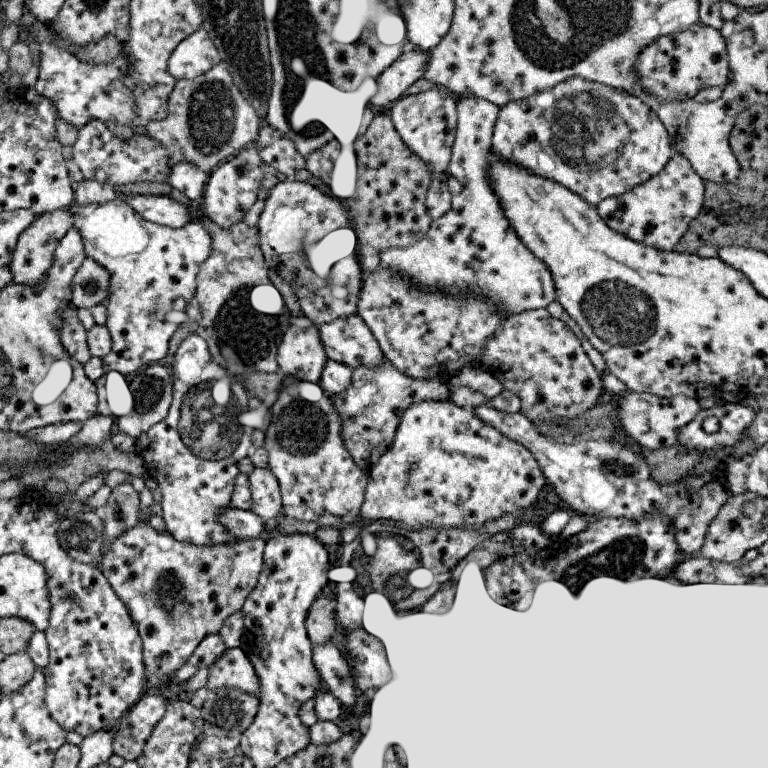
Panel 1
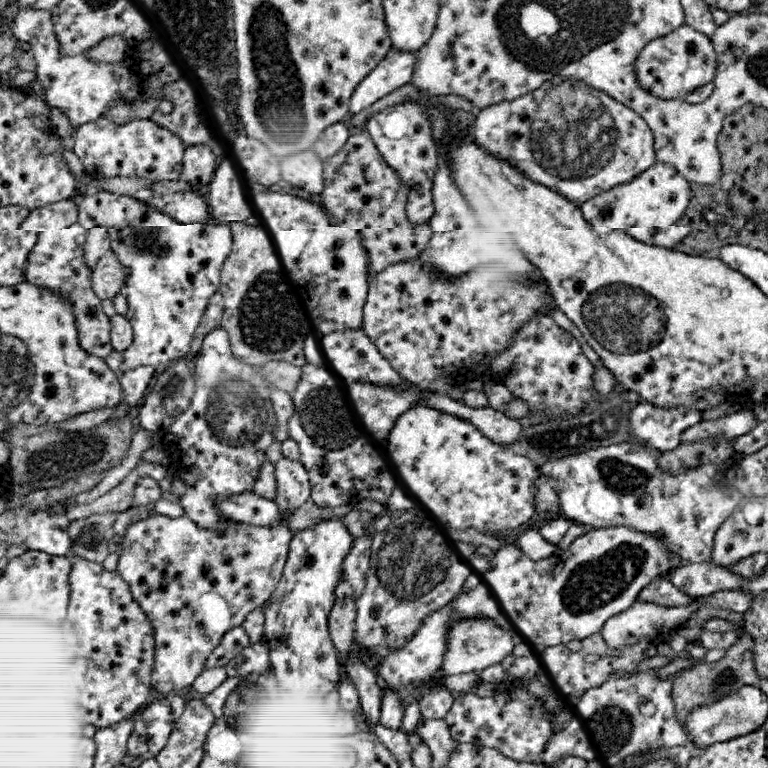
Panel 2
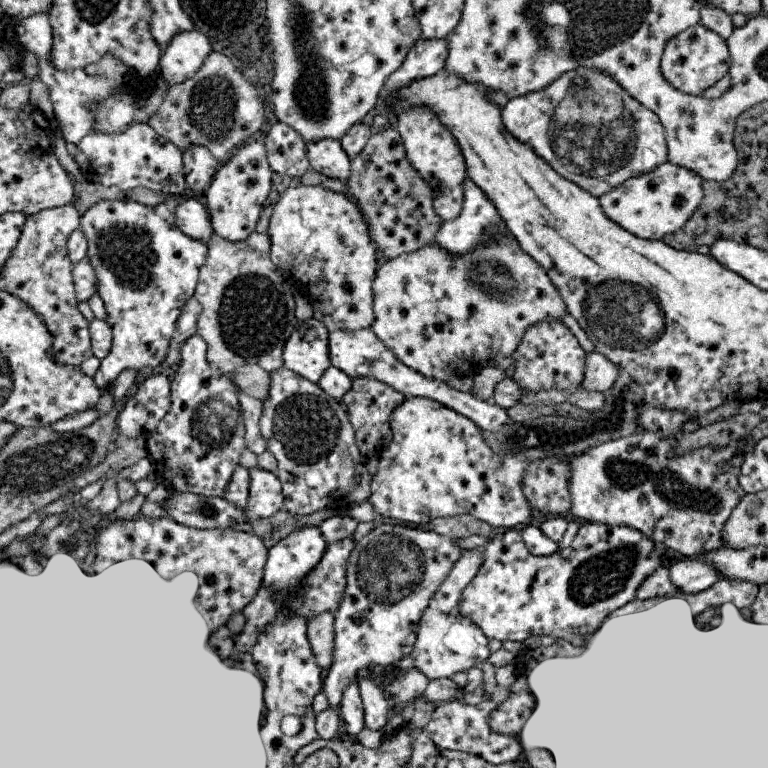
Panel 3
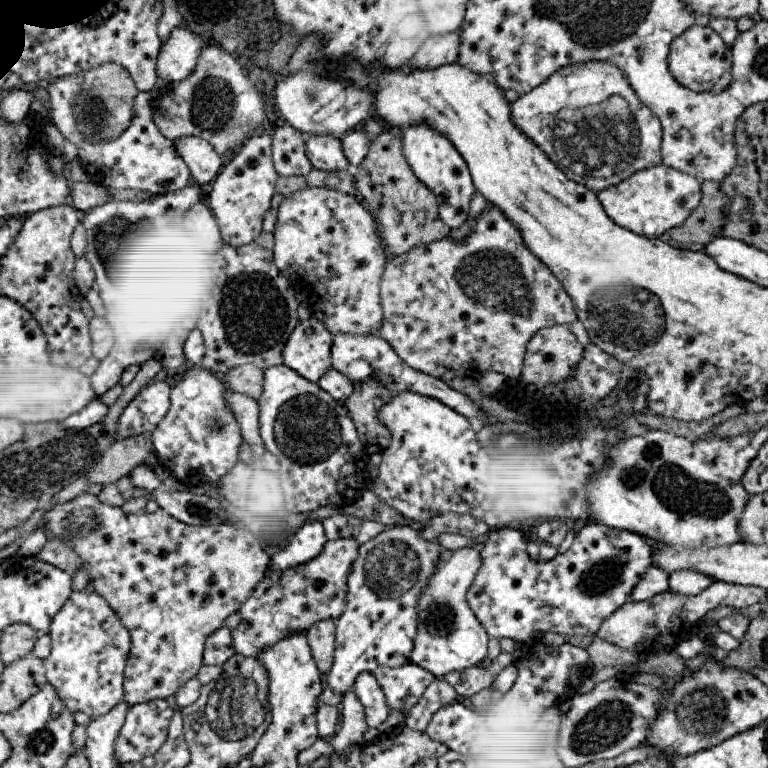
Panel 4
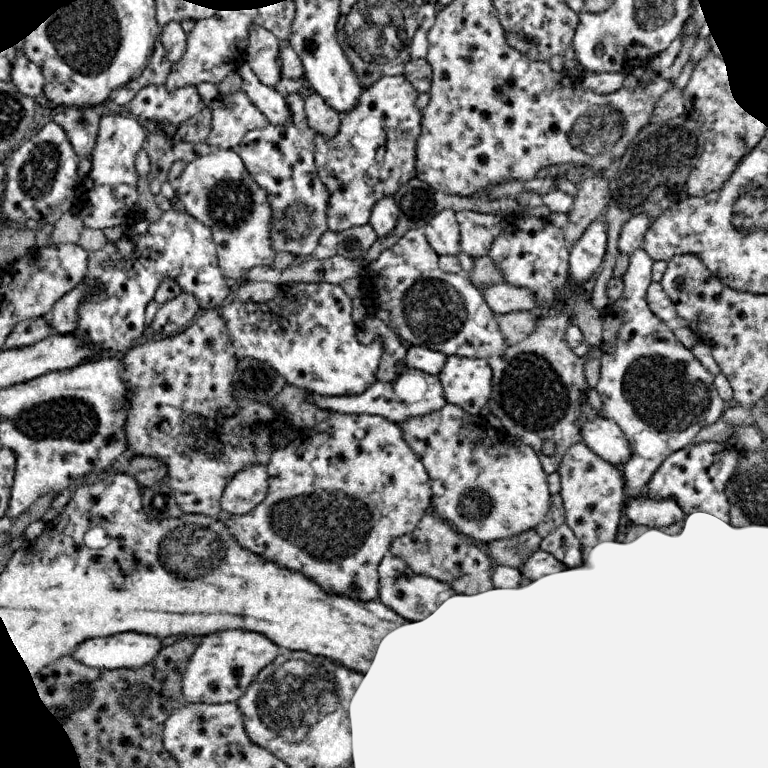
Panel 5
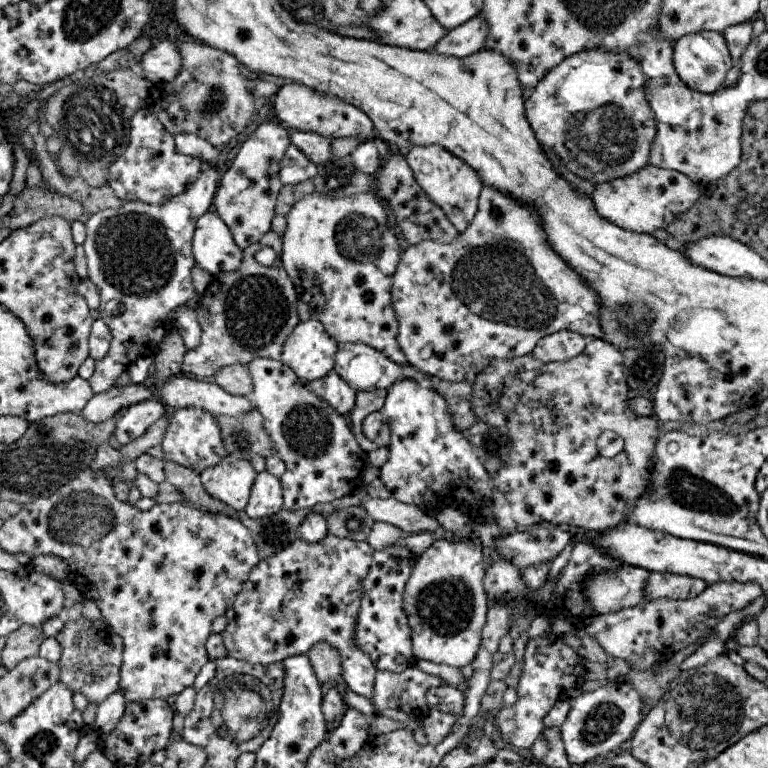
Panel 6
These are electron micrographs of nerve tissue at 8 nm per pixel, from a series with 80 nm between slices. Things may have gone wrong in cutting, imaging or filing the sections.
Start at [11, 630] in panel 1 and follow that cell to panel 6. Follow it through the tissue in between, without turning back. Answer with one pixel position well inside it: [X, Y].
[23, 643]

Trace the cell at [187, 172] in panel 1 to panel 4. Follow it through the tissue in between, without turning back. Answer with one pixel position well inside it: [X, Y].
[204, 164]

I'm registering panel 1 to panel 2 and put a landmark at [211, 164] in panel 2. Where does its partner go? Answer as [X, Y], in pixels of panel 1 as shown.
[205, 174]

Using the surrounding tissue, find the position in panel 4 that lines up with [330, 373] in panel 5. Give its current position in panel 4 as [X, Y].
[428, 417]

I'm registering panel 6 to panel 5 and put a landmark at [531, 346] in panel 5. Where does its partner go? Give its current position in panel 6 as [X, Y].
[235, 354]

